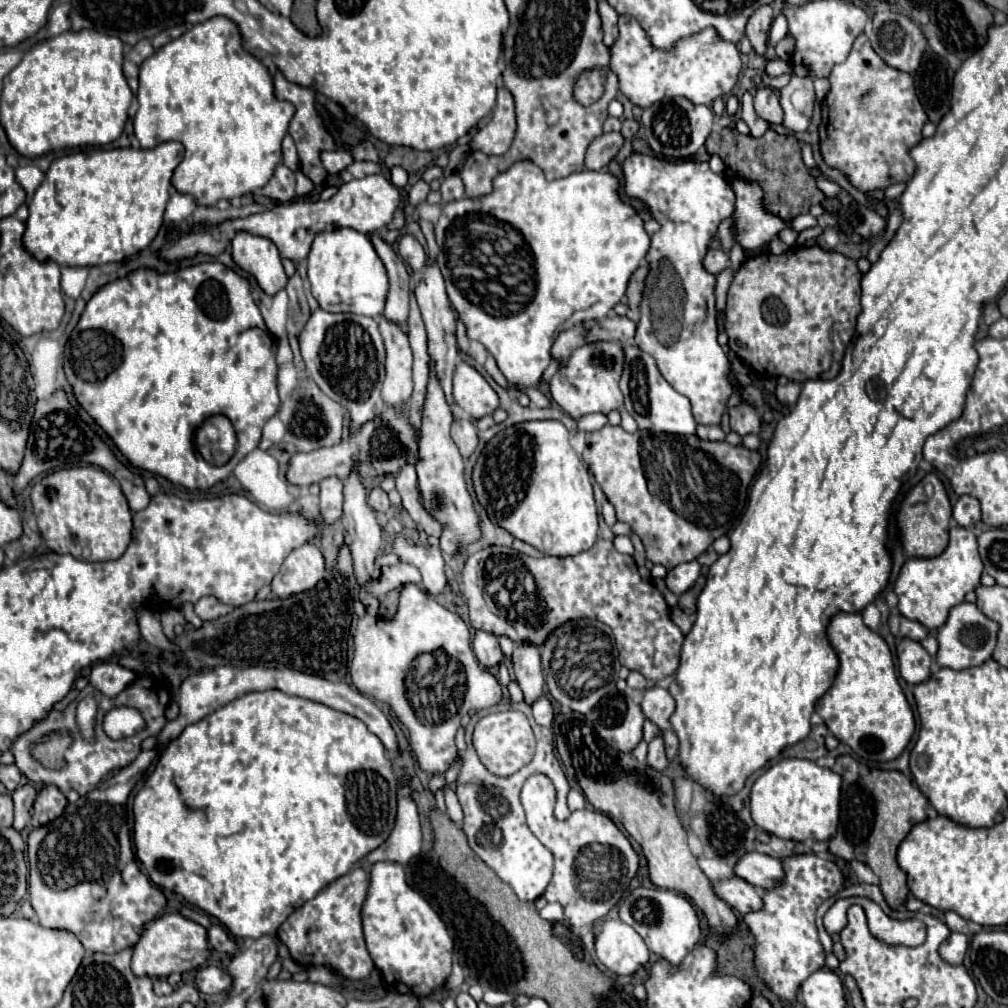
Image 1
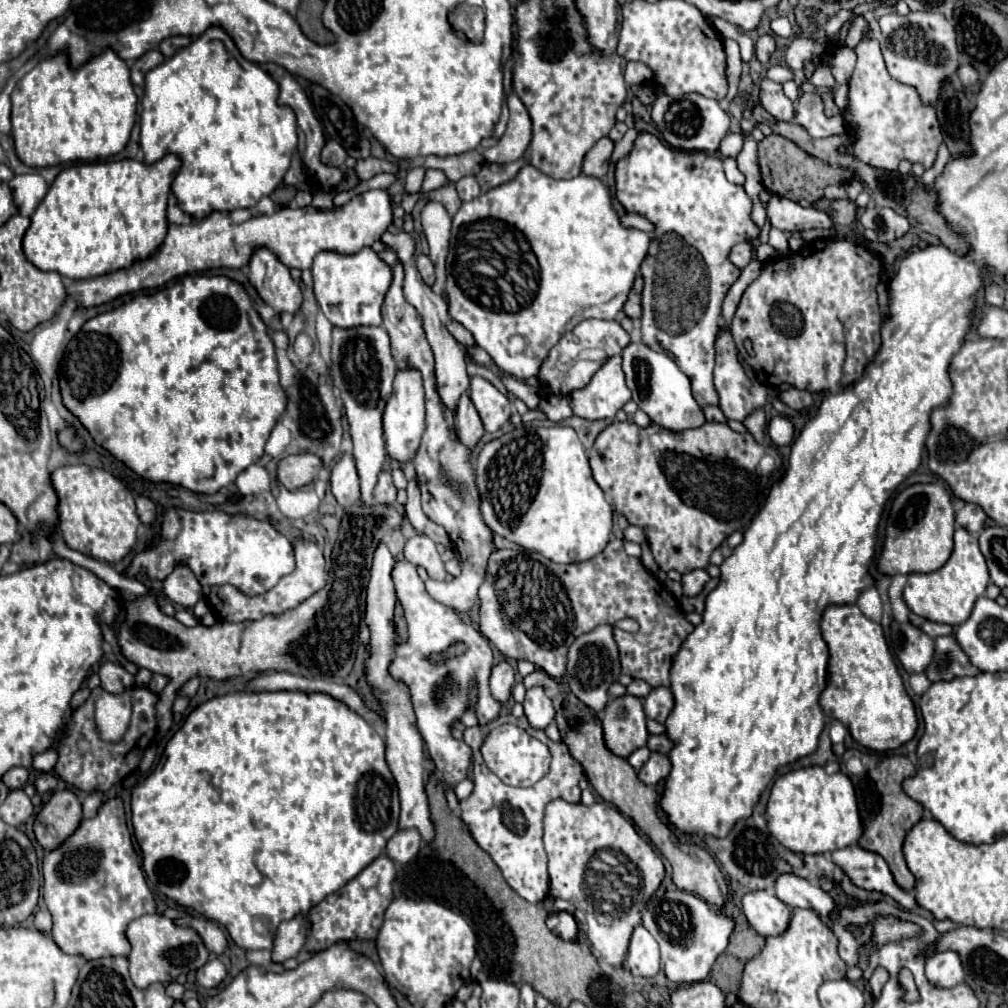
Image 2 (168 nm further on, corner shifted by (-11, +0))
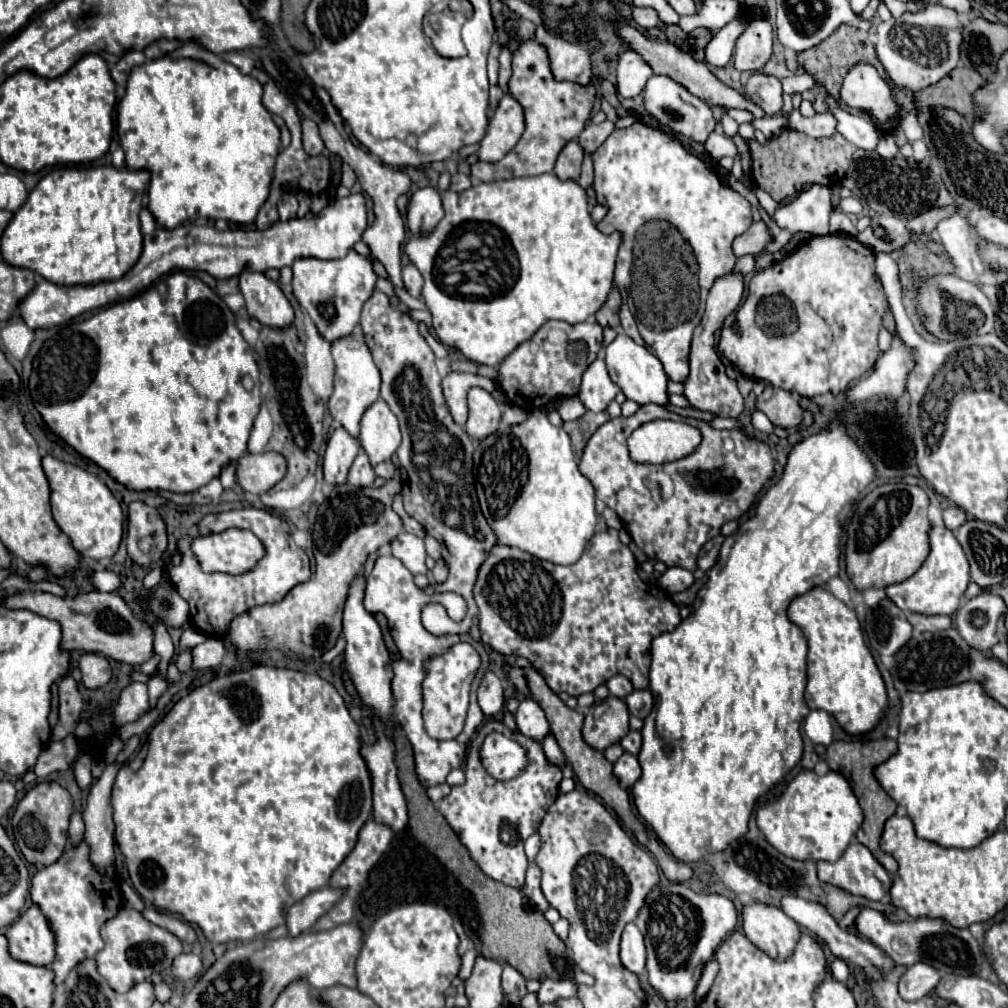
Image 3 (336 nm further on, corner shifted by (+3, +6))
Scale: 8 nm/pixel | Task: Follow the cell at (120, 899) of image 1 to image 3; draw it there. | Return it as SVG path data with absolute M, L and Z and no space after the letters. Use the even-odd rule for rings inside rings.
M81 843L75 849L71 847L57 863L39 869L30 886L30 897L33 903L37 903L41 911L47 915L51 929L55 931L57 937L57 959L51 965L51 971L55 975L53 985L63 983L69 971L79 961L91 959L97 951L101 951L103 939L99 935L99 929L107 921L105 895L109 887L113 887L113 915L117 913L117 907L123 905L121 893L117 891L117 883L107 875L99 875L95 867L89 863L87 853L89 847L85 843Z

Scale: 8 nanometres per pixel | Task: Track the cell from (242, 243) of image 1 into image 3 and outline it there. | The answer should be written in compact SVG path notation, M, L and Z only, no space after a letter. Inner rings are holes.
M243 271L239 275L239 287L247 301L247 311L261 325L283 329L293 323L293 307L285 299L279 285L267 279L263 273Z

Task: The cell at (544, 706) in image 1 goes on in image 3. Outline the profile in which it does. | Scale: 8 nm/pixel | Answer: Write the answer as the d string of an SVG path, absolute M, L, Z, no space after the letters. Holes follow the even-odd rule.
M547 735L545 737L545 741L543 741L543 753L545 753L545 757L547 757L547 761L549 763L553 763L553 765L557 765L557 767L565 767L565 755L563 755L563 751L559 749L559 745L557 745L557 741L553 739L553 735Z

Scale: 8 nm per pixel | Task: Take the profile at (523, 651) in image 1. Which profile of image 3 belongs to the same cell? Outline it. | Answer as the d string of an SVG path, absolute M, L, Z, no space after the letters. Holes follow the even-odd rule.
M533 699L521 701L515 719L519 731L539 743L549 735L549 723L545 719L545 713L541 711L541 707L537 707L537 703L533 703Z

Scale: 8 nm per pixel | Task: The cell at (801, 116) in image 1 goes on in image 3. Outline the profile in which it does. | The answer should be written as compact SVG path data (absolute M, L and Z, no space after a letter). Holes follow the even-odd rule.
M831 113L815 115L809 121L801 121L801 117L791 117L789 127L803 131L809 137L833 137L837 133L837 119Z

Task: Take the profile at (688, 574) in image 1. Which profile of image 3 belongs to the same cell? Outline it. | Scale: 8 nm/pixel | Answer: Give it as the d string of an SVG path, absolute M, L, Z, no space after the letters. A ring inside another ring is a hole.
M669 567L661 579L659 579L659 587L667 593L667 595L673 595L673 593L679 593L679 591L685 591L693 585L693 573L691 571L685 571L683 567Z

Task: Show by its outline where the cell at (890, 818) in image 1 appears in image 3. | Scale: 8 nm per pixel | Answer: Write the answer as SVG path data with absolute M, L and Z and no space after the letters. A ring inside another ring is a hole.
M889 737L885 739L877 739L877 741L833 741L829 747L827 747L827 765L833 769L833 771L839 771L843 777L847 777L851 781L851 787L853 787L853 793L857 795L861 807L863 807L863 813L865 813L865 821L861 825L861 829L857 831L857 841L863 843L871 853L873 857L893 875L897 871L897 863L891 855L887 855L885 851L881 851L879 847L879 841L881 841L881 833L883 833L883 825L885 821L895 813L895 807L897 803L883 791L883 787L877 783L877 779L873 777L873 767L877 767L879 763L883 763L885 759L889 759L893 753L897 751L897 743Z

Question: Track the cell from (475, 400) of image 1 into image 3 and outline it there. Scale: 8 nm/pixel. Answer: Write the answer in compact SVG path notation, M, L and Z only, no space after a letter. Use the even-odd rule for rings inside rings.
M473 387L467 399L469 399L469 419L465 423L465 429L473 439L483 441L485 437L497 431L503 415L501 405L491 397L491 393L479 387Z

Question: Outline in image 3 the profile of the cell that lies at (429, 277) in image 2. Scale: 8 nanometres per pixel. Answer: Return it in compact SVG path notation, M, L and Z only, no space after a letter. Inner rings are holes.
M411 263L403 267L403 283L405 289L411 297L421 297L421 287L423 287L423 277L417 271L417 267L413 267Z

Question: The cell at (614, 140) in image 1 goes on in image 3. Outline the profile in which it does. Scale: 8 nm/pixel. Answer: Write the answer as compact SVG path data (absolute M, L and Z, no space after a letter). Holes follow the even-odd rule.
M573 139L569 141L563 151L559 153L557 161L555 161L555 167L553 167L553 173L561 179L561 181L577 181L579 173L581 173L581 163L583 163L583 151L579 147L579 143Z

